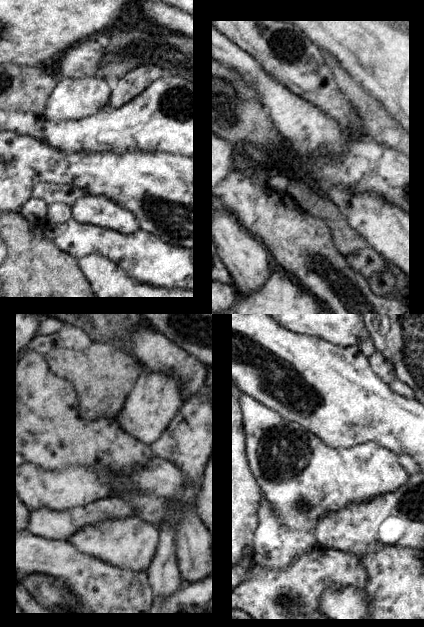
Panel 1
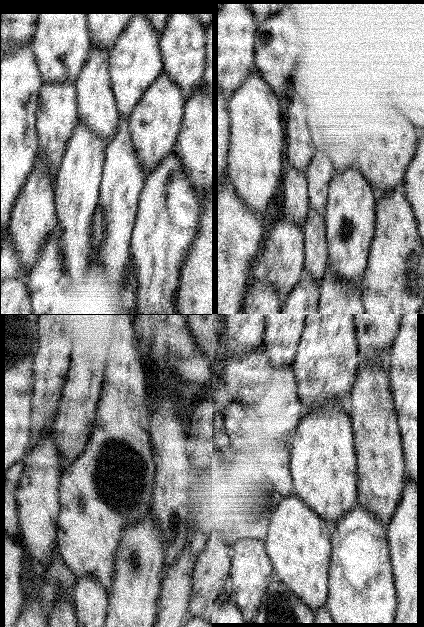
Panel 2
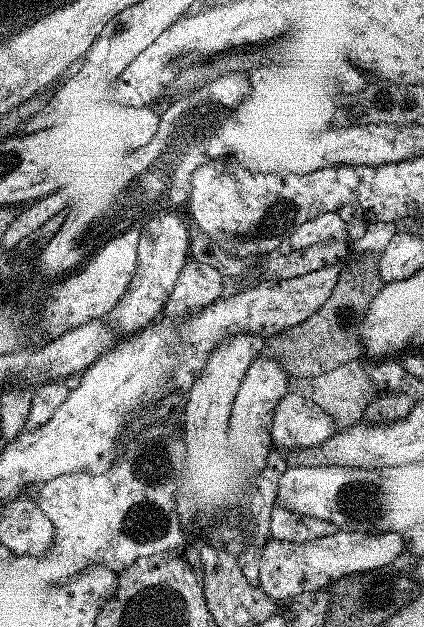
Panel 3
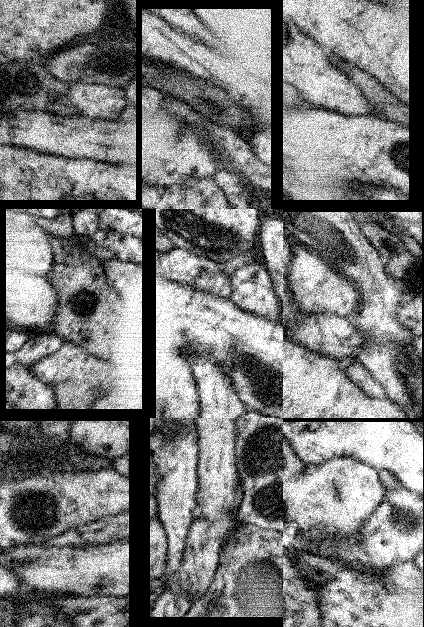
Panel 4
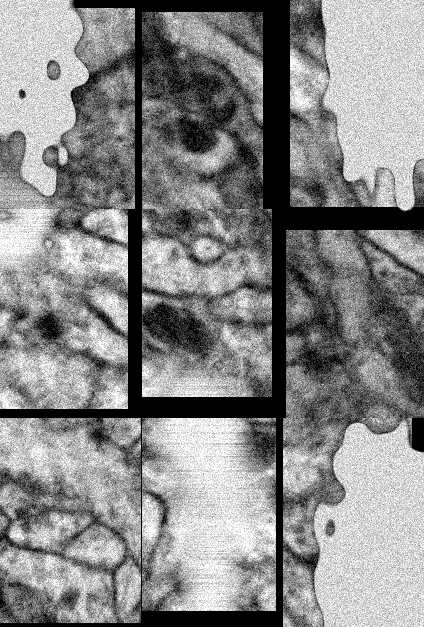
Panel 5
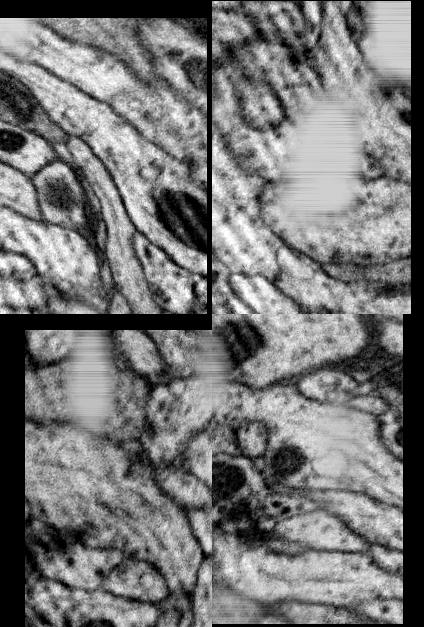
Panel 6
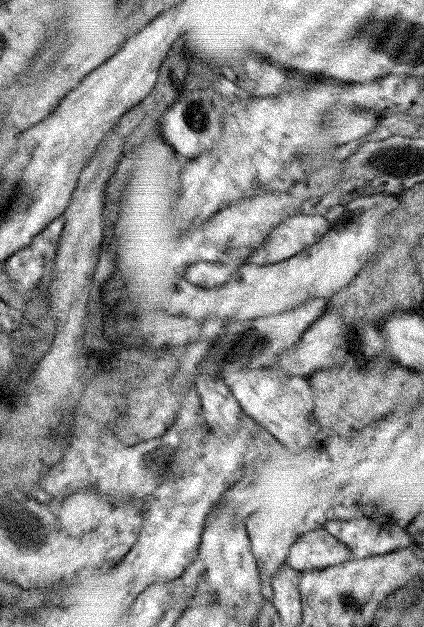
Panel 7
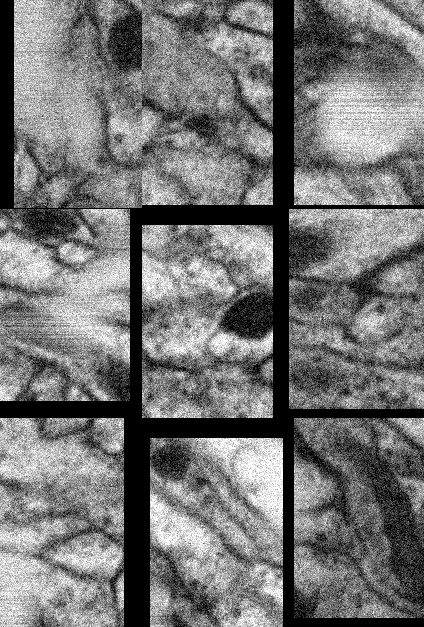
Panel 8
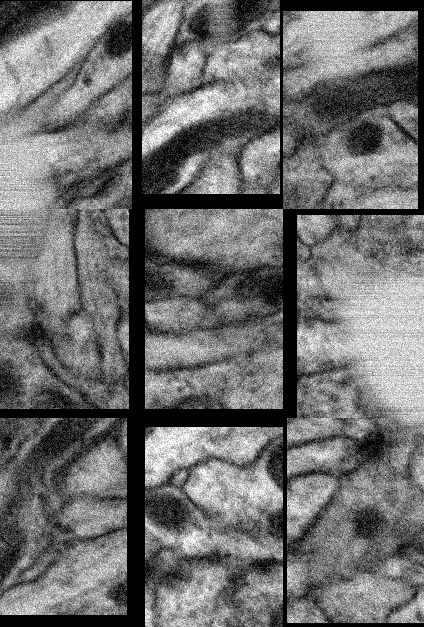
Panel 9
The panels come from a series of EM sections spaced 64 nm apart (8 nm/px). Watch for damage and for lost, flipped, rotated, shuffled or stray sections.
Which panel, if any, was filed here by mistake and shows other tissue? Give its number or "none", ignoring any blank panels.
2

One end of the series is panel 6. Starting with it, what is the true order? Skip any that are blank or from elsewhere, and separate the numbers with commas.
6, 7, 5, 8, 1, 9, 4, 3

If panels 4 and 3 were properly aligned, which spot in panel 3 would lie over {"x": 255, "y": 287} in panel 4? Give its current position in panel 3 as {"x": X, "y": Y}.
{"x": 197, "y": 280}

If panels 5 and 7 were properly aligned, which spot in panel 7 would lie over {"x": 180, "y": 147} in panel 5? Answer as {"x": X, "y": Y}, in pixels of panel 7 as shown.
{"x": 214, "y": 131}

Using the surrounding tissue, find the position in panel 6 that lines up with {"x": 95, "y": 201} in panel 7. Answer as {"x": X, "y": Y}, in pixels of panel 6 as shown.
{"x": 109, "y": 216}

